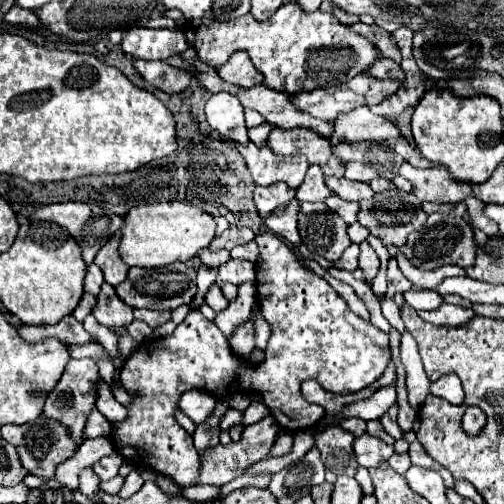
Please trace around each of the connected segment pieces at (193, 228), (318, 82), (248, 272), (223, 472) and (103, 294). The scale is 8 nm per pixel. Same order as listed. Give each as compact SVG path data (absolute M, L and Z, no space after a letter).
M186 200L136 206L124 218L120 258L128 266L140 266L140 268L160 268L176 260L186 262L212 242L214 230L216 230L214 218L208 212L188 204Z
M286 2L272 18L258 22L252 14L236 20L220 22L210 18L188 20L184 34L190 46L196 48L198 58L212 68L222 66L234 50L246 50L264 74L264 84L288 94L310 92L316 88L348 82L378 60L378 48L372 40L356 34L350 26L340 24L332 14L304 12L300 4Z
M230 260L228 264L218 268L218 276L216 276L218 286L222 286L224 282L232 282L232 284L240 286L244 282L254 282L254 280L256 280L254 266L246 260Z
M266 416L260 422L246 426L240 442L230 442L226 446L218 444L218 446L212 446L212 448L204 450L200 454L200 478L198 478L198 484L222 486L222 484L226 484L226 482L242 476L246 472L246 468L250 468L252 464L268 458L268 452L270 452L272 444L276 442L278 432L280 432L280 428L274 422L274 418L272 416Z
M108 284L102 286L102 290L100 290L100 294L98 294L98 304L96 304L96 308L92 310L92 314L94 314L94 318L96 318L102 326L106 326L106 328L110 328L110 330L120 328L120 326L128 326L128 324L134 320L132 308L126 306L126 304L118 298L114 286L108 286Z

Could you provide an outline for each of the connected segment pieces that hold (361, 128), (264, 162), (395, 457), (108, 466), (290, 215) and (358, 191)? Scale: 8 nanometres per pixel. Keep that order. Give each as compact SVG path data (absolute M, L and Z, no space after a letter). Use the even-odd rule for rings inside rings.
M360 106L348 114L340 114L336 118L336 130L330 138L332 144L336 142L360 142L360 140L378 140L388 144L404 144L406 140L398 132L398 128L386 120L384 116L372 114L368 106Z
M252 142L248 146L238 146L240 154L244 156L248 170L252 172L254 184L258 186L270 186L274 182L286 182L288 188L298 188L306 176L308 160L300 156L292 158L280 158L278 154L272 154L272 150L256 148Z
M392 454L392 458L388 458L388 464L398 474L404 474L404 470L408 470L408 466L410 466L410 456L408 454Z
M116 451L102 458L92 468L102 481L108 481L118 475L122 462L121 454Z
M292 200L290 206L286 206L282 210L274 210L268 218L264 218L264 224L272 234L282 236L286 242L298 246L300 234L298 234L296 214L298 214L298 200Z
M326 178L326 186L340 198L350 202L360 202L372 198L374 192L366 182L352 182L346 178Z

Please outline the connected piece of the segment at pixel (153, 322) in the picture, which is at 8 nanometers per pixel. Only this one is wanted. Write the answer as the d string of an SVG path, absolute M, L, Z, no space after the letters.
M134 310L134 314L136 314L136 320L142 320L152 328L158 328L170 318L170 314L164 314L160 310Z

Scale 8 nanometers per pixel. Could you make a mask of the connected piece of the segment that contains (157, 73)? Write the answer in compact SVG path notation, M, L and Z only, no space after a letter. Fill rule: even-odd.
M136 60L134 66L148 84L152 84L168 94L184 92L190 84L188 74L180 74L180 70L172 70L172 66L168 66L166 62L140 62L140 60Z

